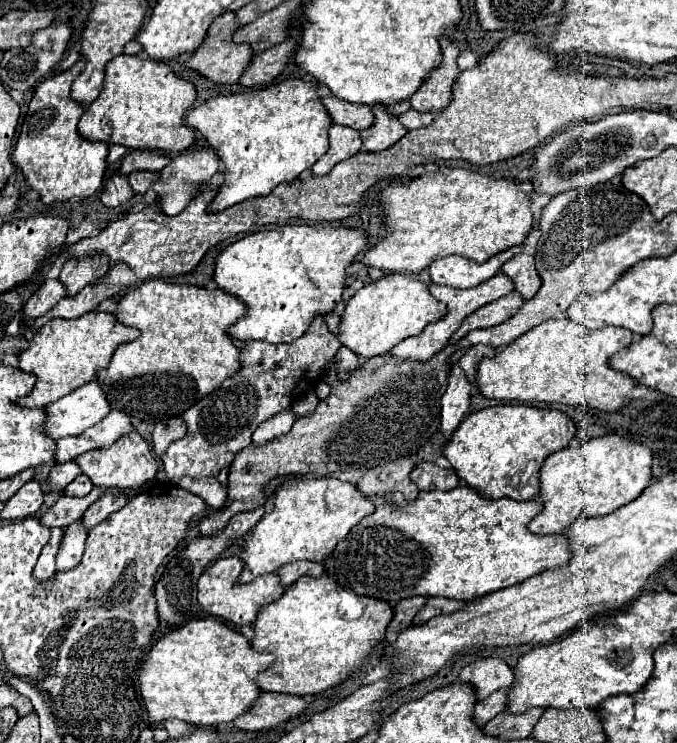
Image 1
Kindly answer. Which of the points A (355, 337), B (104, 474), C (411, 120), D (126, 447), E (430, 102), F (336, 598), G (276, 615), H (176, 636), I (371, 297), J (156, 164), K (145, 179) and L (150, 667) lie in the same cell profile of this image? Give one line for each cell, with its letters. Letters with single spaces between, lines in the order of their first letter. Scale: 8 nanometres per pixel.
A I
B D
C
E
F G
H L
J
K

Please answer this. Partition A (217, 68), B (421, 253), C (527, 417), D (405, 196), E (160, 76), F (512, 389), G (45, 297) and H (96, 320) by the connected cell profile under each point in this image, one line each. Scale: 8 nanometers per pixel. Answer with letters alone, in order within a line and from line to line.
A
B D
C
E
F
G
H

